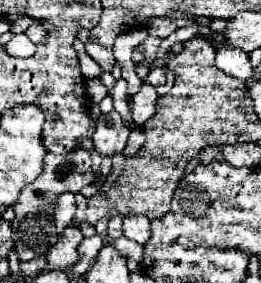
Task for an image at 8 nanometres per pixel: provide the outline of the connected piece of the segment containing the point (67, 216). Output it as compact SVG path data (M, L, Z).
M63 194L59 198L59 208L55 210L55 226L57 226L57 234L61 234L73 220L75 216L75 210L77 210L77 204L75 204L74 194Z

